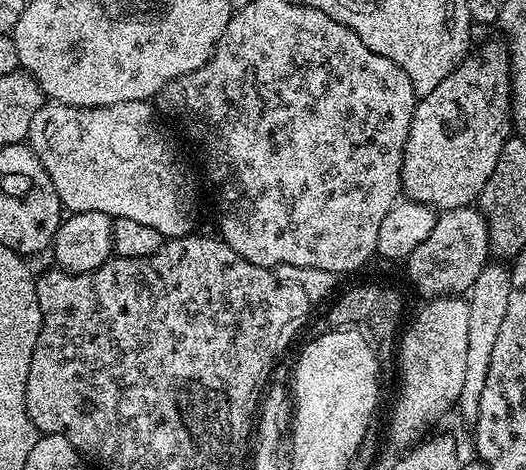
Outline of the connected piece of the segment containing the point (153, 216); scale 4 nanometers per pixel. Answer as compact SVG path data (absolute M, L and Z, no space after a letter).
M145 99L140 101L120 101L120 105L112 105L111 107L73 107L72 105L50 101L38 110L36 117L32 117L28 146L34 152L34 156L40 161L40 165L44 165L48 177L52 177L52 185L56 185L56 193L67 212L91 211L92 213L104 213L113 220L120 217L129 217L131 221L149 225L151 229L160 229L163 240L179 239L195 230L194 183L190 180L189 169L178 160L178 155L174 152L173 145L166 140L165 133L158 128L157 118L159 119L159 116L156 114L155 104Z

